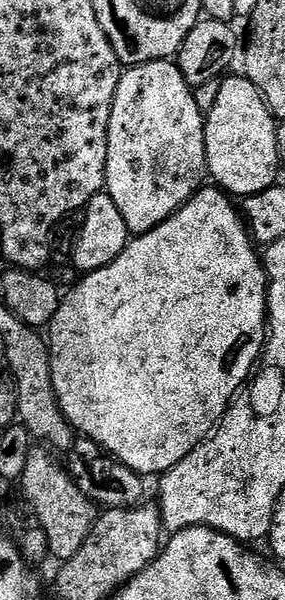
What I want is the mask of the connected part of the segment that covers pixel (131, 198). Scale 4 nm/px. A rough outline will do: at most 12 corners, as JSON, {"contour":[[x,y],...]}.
{"contour":[[182,66],[128,67],[113,97],[105,194],[132,236],[208,174]]}

